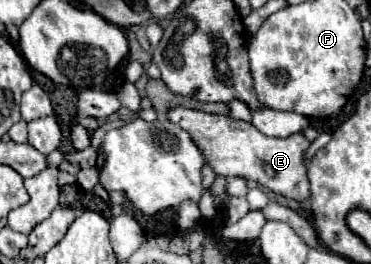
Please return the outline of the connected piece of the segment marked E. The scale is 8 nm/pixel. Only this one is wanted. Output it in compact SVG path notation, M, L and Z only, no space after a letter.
M190 108L170 110L168 120L176 122L192 134L194 142L204 150L204 156L216 174L222 174L226 178L240 176L246 180L254 180L260 186L266 186L272 192L298 202L304 202L310 196L304 160L310 142L304 138L304 134L292 134L288 138L270 138L258 132L248 122L234 120L230 116L206 114Z

